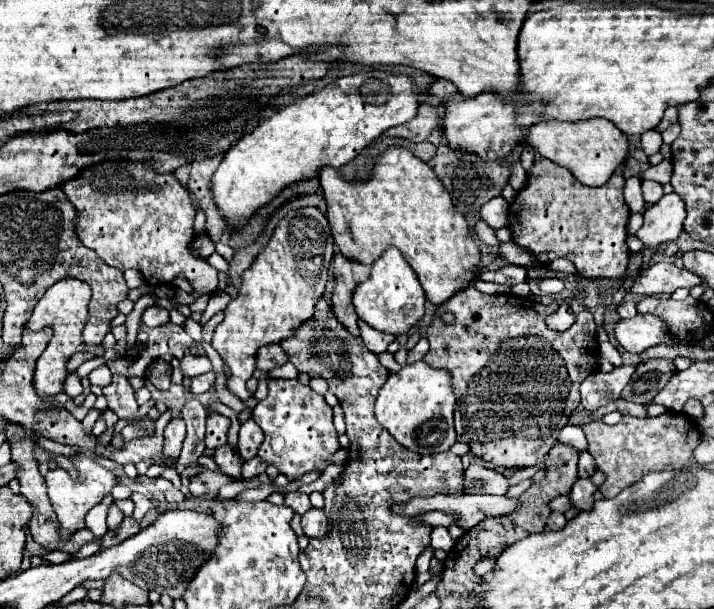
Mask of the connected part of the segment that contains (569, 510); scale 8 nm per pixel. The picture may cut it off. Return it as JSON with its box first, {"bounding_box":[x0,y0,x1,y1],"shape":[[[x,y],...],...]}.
{"bounding_box":[550,495,578,519],"shape":[[[560,495],[560,497],[552,499],[552,501],[550,501],[550,509],[562,513],[566,519],[574,519],[574,517],[578,515],[578,511],[574,511],[574,507],[570,505],[570,499],[568,499],[566,495]]]}

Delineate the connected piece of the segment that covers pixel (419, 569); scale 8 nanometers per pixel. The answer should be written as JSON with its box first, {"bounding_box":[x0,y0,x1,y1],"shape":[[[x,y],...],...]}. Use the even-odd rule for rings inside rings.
{"bounding_box":[416,546,433,574],"shape":[[[431,546],[418,557],[416,561],[416,573],[421,574],[429,570],[431,559],[433,558],[433,549]]]}

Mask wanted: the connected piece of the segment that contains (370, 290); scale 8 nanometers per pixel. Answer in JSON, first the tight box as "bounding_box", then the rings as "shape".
{"bounding_box":[352,247,426,335],"shape":[[[390,247],[374,261],[370,279],[358,283],[352,295],[352,303],[358,317],[366,321],[370,327],[382,333],[400,335],[400,333],[406,333],[410,327],[414,327],[424,315],[426,295],[412,267],[404,261],[402,253],[396,247]]]}

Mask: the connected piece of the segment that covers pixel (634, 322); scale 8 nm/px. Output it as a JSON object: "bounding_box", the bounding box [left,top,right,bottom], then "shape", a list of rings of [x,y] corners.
{"bounding_box":[614,315,668,353],"shape":[[[636,315],[632,319],[622,319],[614,335],[628,353],[644,353],[668,339],[668,327],[654,315]]]}

